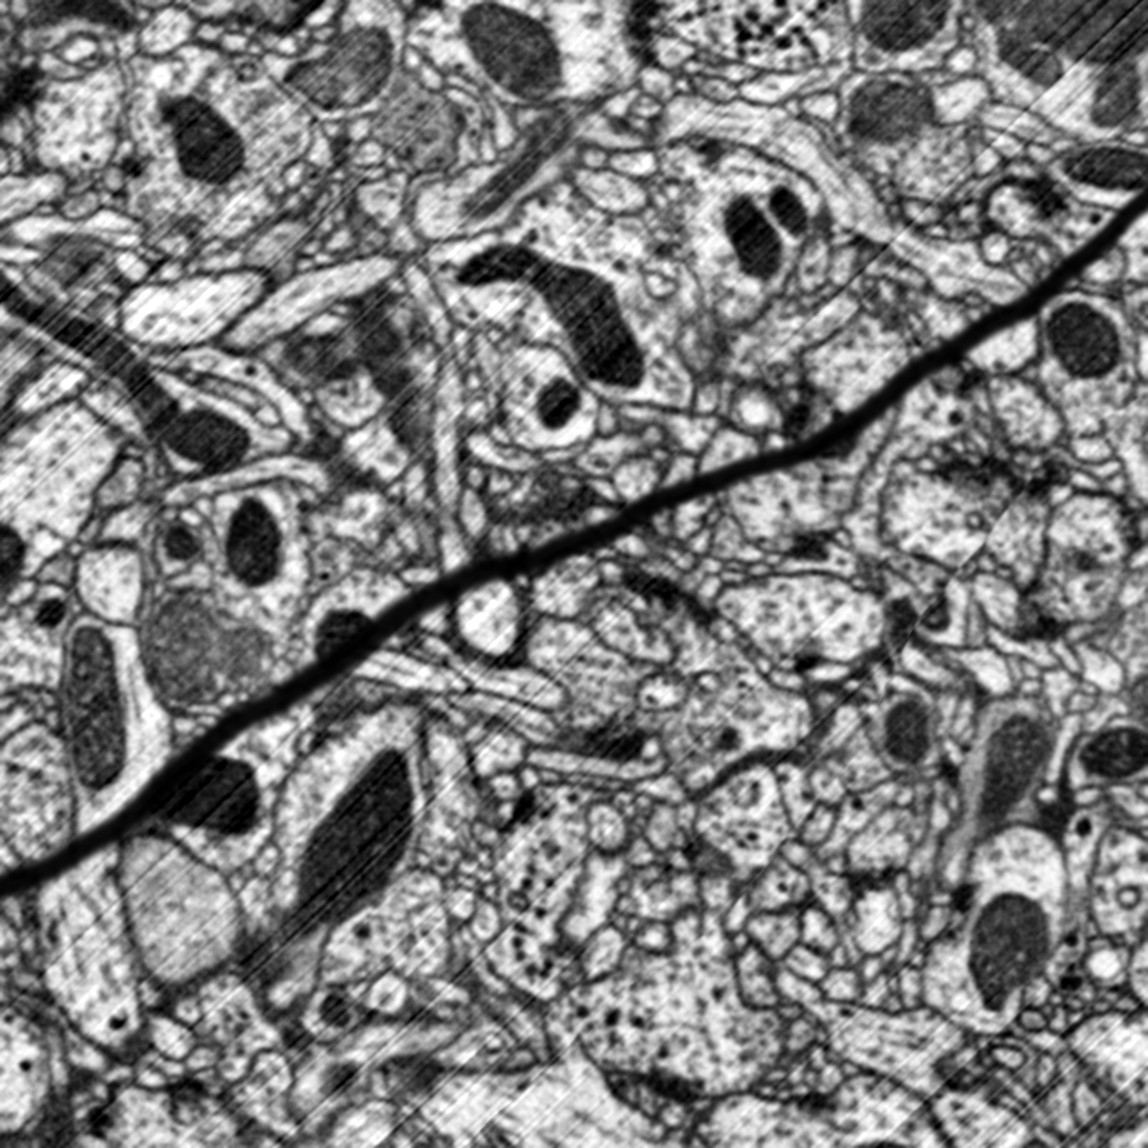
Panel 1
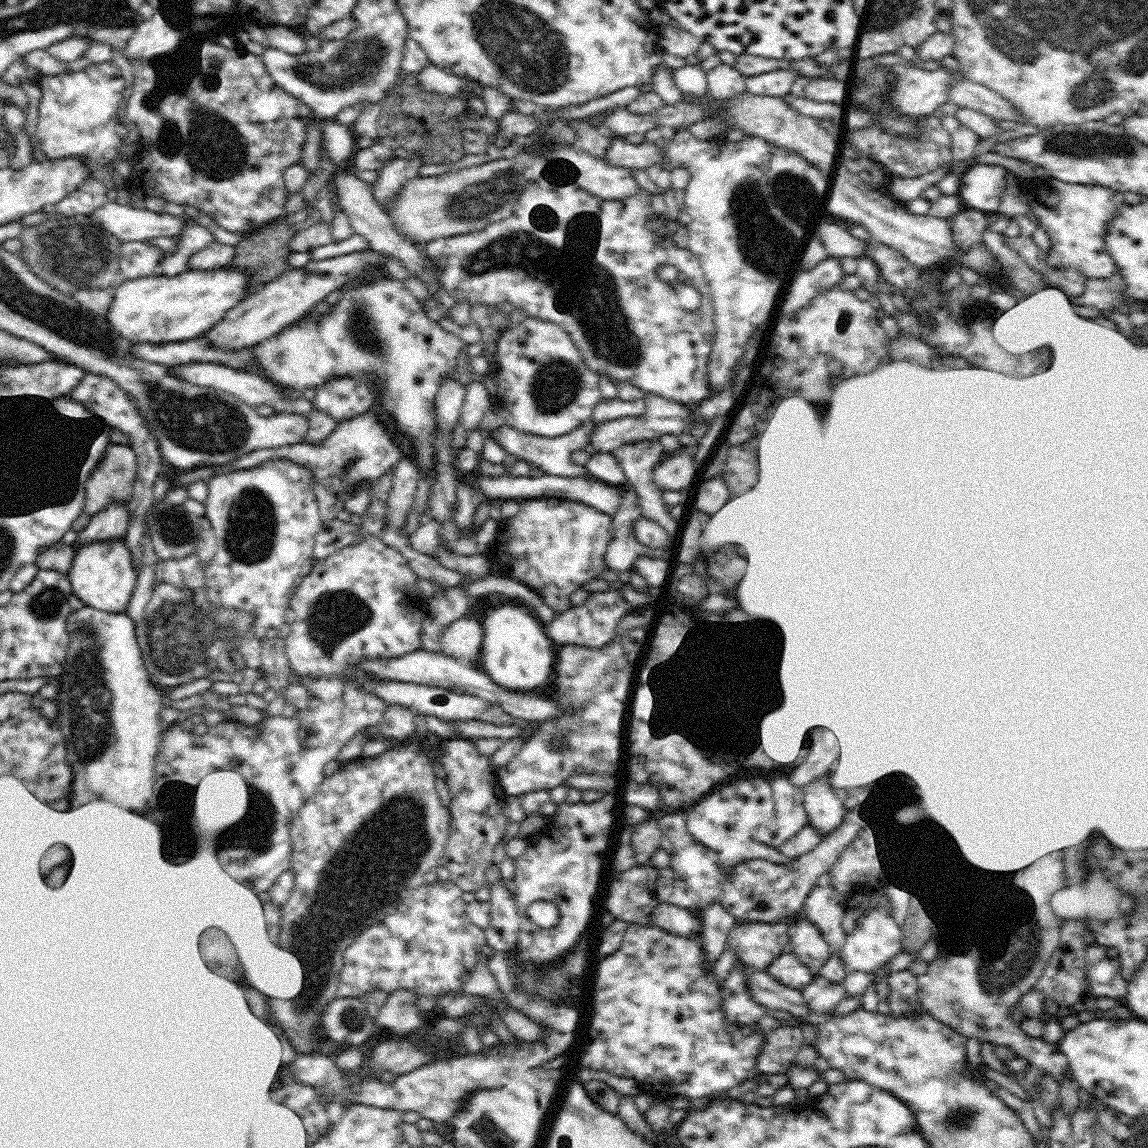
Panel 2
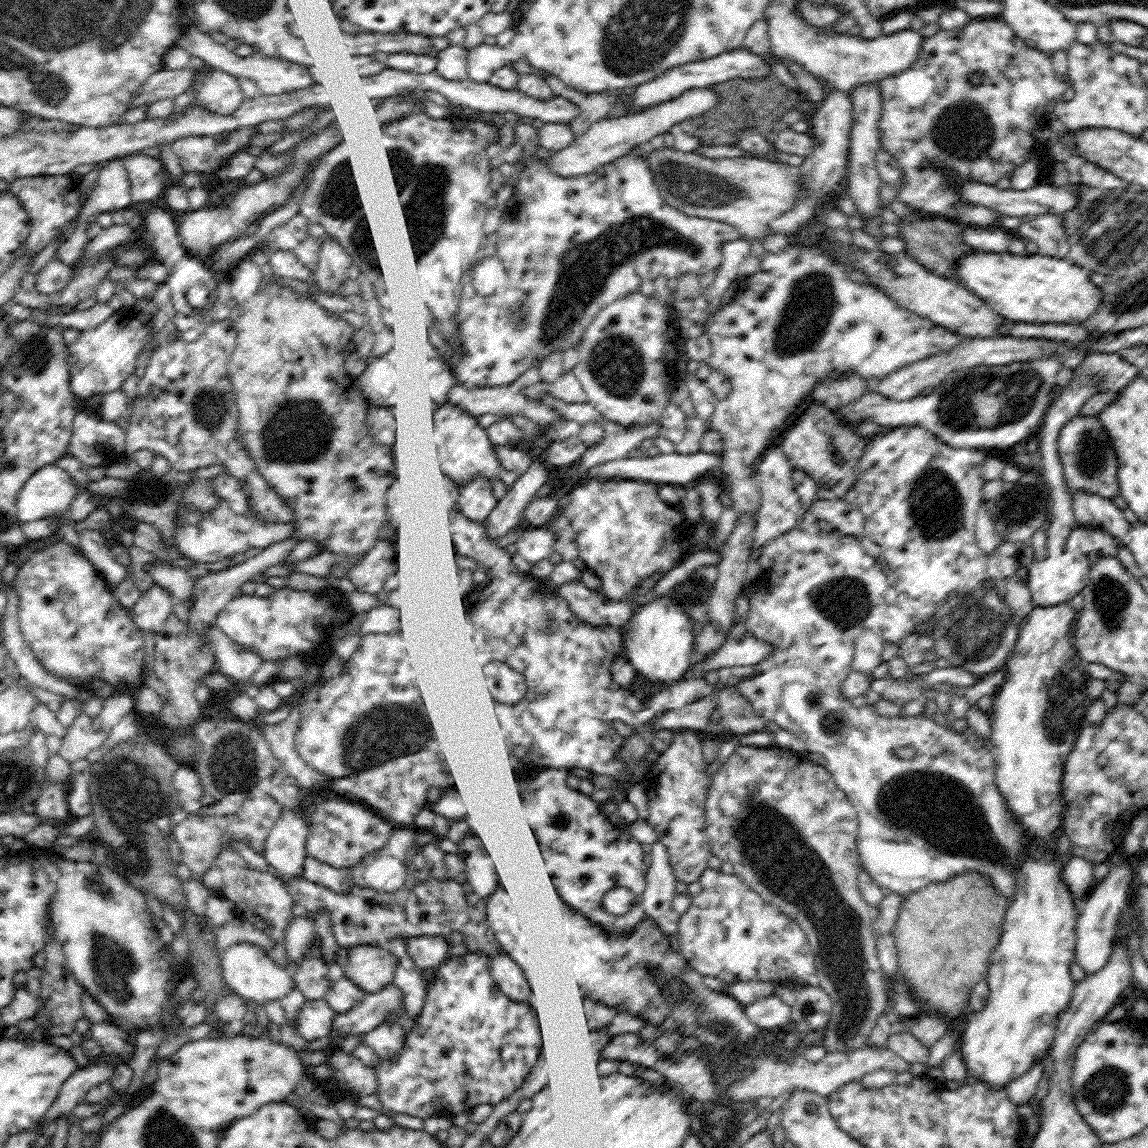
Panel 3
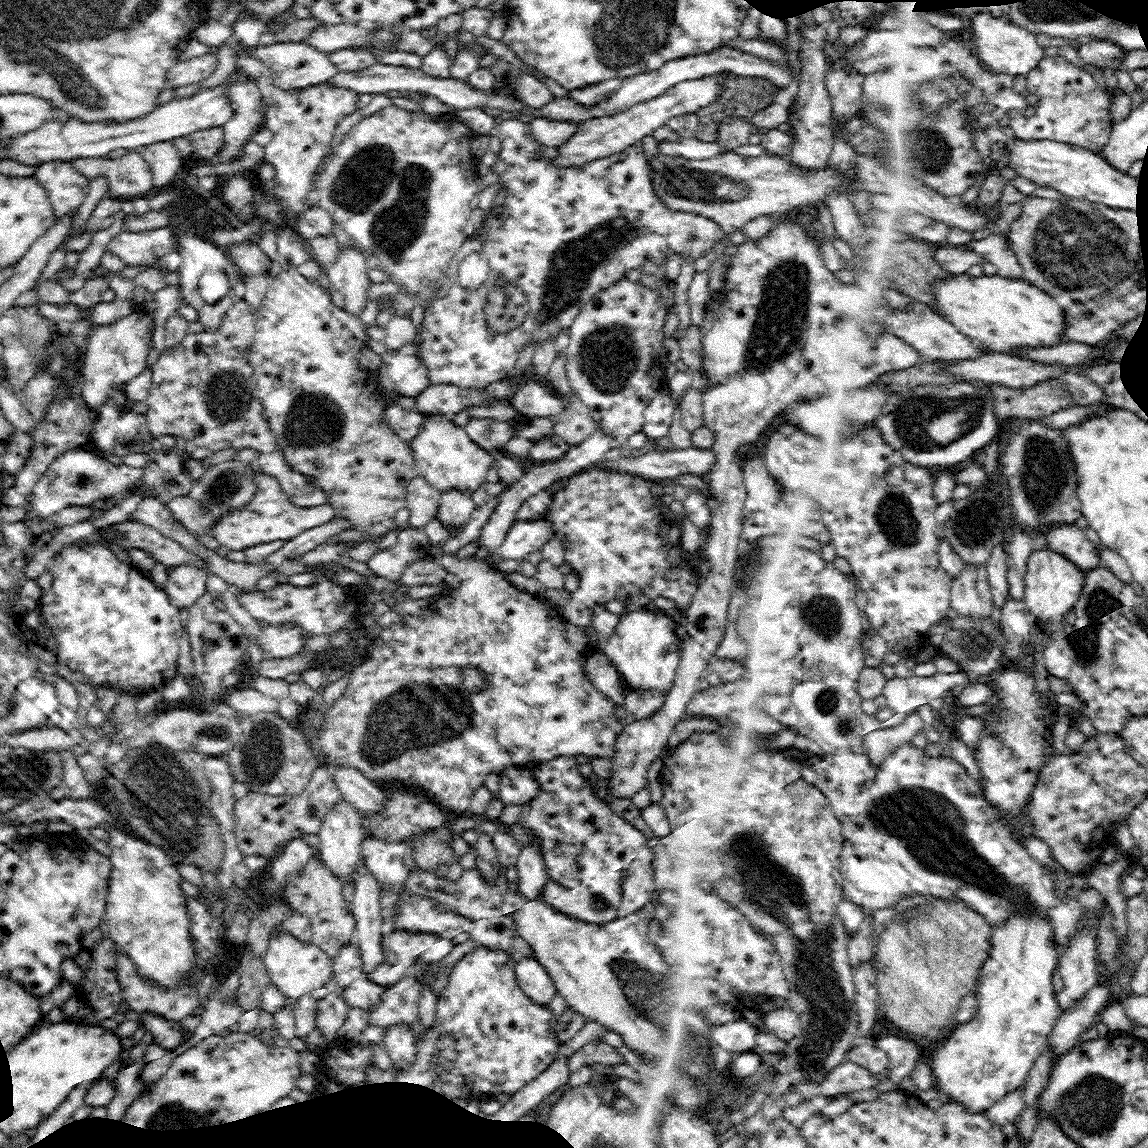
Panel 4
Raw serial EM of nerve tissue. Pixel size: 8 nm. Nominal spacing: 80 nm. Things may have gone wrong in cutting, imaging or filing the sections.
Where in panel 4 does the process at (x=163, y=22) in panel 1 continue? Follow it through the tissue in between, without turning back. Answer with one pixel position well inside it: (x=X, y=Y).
(x=1005, y=48)

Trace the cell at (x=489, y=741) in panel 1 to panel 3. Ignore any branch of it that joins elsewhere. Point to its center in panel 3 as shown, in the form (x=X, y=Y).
(x=368, y=727)

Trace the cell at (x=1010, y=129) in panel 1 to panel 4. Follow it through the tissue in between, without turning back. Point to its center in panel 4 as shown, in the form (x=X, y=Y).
(x=194, y=71)

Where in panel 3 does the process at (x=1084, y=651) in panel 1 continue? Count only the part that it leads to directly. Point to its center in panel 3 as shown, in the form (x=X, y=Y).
(x=12, y=708)

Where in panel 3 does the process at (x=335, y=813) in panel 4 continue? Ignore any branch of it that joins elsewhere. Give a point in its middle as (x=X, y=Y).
(x=285, y=851)

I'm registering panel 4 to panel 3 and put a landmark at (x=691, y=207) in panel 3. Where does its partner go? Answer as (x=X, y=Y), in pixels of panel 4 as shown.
(x=682, y=200)

